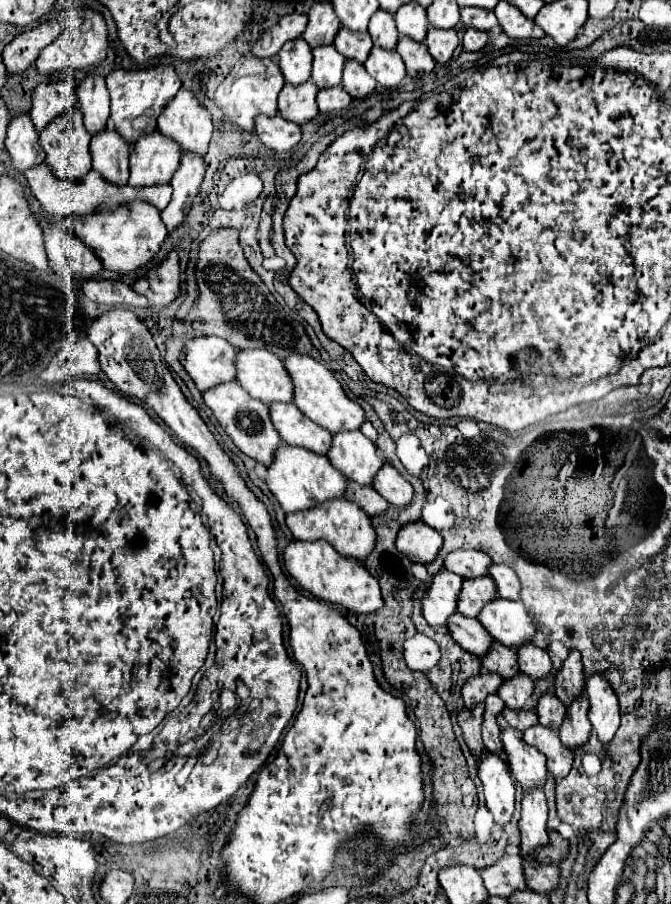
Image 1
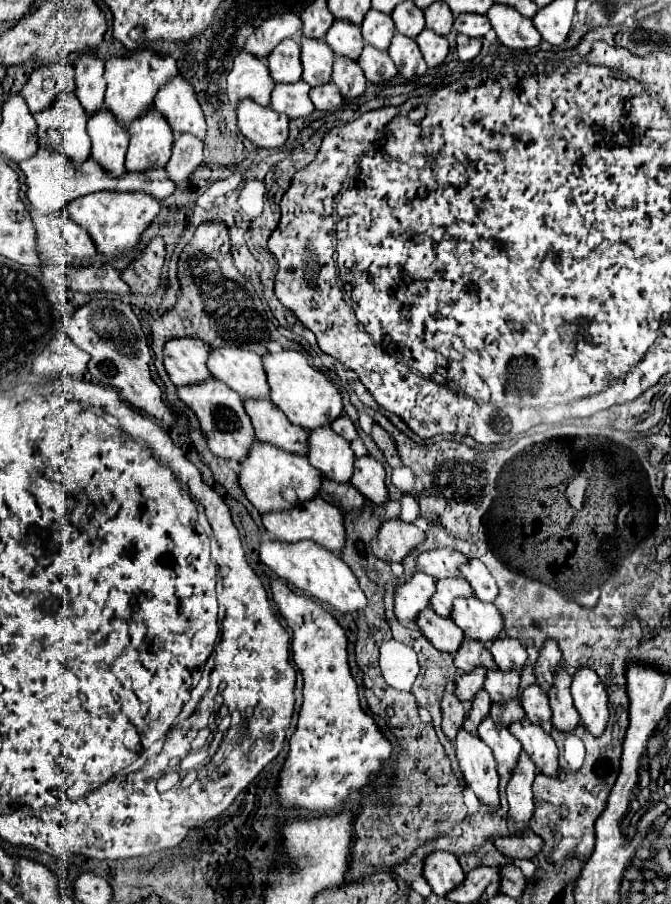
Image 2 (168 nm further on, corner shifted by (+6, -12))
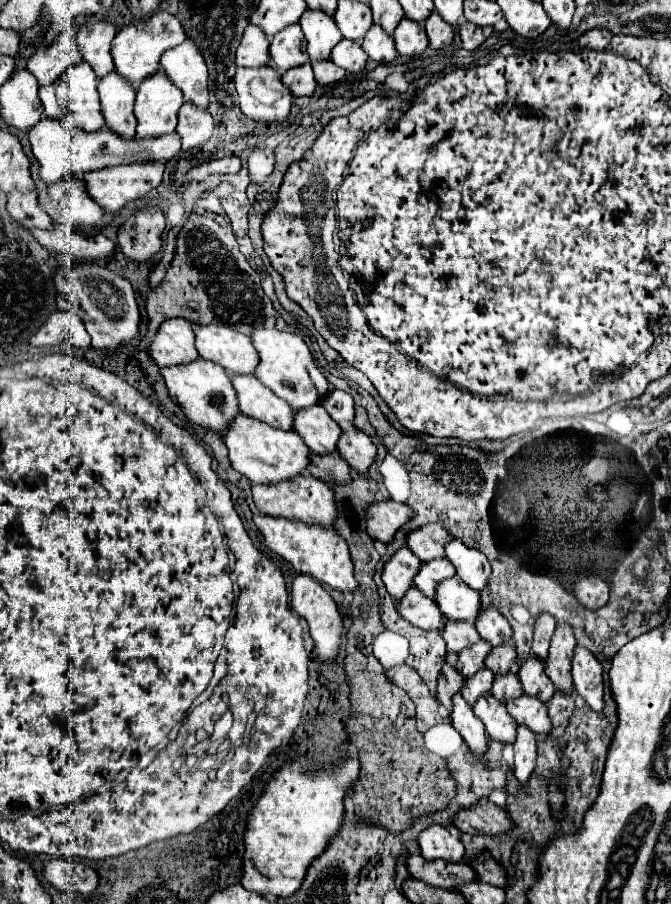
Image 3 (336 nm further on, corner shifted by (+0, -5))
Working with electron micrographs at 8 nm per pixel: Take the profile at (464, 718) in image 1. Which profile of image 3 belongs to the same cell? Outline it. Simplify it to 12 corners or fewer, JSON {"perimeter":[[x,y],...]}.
{"perimeter":[[449,664],[441,672],[437,700],[453,710],[453,696],[465,678]]}

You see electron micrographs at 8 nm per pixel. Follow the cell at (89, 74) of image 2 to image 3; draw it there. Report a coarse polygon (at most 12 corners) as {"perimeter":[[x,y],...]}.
{"perimeter":[[101,16],[77,32],[83,60],[97,80],[115,70],[111,40],[115,26]]}

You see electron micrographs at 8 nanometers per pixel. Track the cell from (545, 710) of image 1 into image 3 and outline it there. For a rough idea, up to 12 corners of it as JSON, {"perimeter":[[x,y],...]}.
{"perimeter":[[537,656],[519,670],[527,696],[547,704],[555,686]]}

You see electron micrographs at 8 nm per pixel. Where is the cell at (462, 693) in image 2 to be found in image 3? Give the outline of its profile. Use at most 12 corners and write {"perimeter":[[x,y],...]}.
{"perimeter":[[479,644],[459,652],[459,674],[471,678],[485,668],[491,644]]}

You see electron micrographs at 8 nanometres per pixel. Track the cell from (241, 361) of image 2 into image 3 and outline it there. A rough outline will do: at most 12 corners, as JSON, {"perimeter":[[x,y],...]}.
{"perimeter":[[199,326],[201,358],[231,374],[255,374],[259,354],[249,336]]}

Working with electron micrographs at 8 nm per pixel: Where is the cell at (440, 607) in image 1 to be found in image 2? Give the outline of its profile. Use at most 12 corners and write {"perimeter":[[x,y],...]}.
{"perimeter":[[415,571],[395,587],[395,615],[415,621],[435,579]]}

